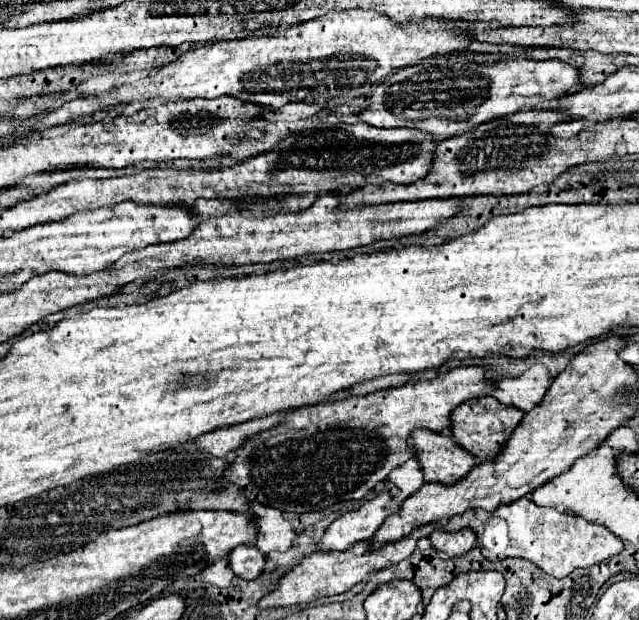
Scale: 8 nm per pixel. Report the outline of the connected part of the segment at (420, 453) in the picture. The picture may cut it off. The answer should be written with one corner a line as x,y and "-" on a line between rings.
415,429
407,441
415,449
425,483
449,485
463,479
477,465
477,459
459,447
451,435

